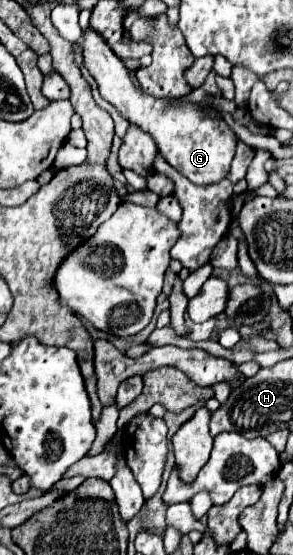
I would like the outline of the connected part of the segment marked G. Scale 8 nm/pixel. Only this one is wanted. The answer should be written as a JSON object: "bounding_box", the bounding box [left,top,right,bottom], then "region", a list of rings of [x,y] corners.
{"bounding_box":[82,28,238,186],"region":[[[86,28],[82,32],[82,48],[84,48],[84,66],[96,80],[100,96],[106,102],[110,102],[120,112],[120,116],[124,116],[130,124],[148,132],[156,142],[160,156],[172,168],[176,168],[190,182],[200,186],[216,184],[222,178],[226,178],[230,162],[236,152],[238,136],[224,120],[210,118],[208,114],[204,114],[202,104],[184,104],[170,98],[154,98],[152,94],[138,90],[132,82],[130,72],[124,68],[122,60],[110,50],[106,40],[96,30]]]}

